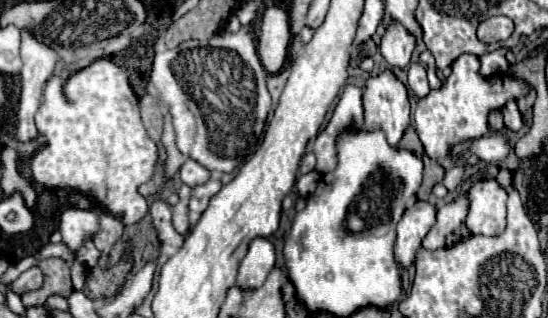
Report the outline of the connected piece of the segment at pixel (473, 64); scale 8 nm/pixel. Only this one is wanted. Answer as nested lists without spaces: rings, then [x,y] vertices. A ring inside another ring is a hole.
[[[461,54],[451,68],[453,72],[443,82],[443,88],[431,90],[431,94],[421,98],[415,108],[415,130],[429,158],[447,156],[453,146],[465,140],[481,138],[485,134],[487,114],[491,110],[503,108],[507,100],[519,98],[529,90],[525,82],[505,74],[495,74],[489,78],[479,76],[479,58],[473,54]]]

